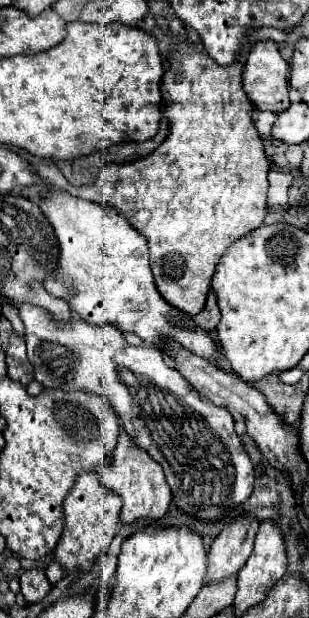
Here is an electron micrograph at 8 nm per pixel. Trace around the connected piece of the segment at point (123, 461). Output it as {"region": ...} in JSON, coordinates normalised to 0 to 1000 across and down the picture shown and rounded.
{"region":[[[388,691],[369,730],[330,746],[317,762],[324,762],[337,788],[382,798],[401,811],[395,830],[388,830],[395,846],[434,846],[453,837],[518,840],[544,827],[544,817],[557,811],[557,798],[537,782],[531,762],[518,759],[518,749],[505,749],[485,736],[472,736],[472,730],[460,723],[447,723],[427,714],[427,707],[414,707],[401,691]]]}

